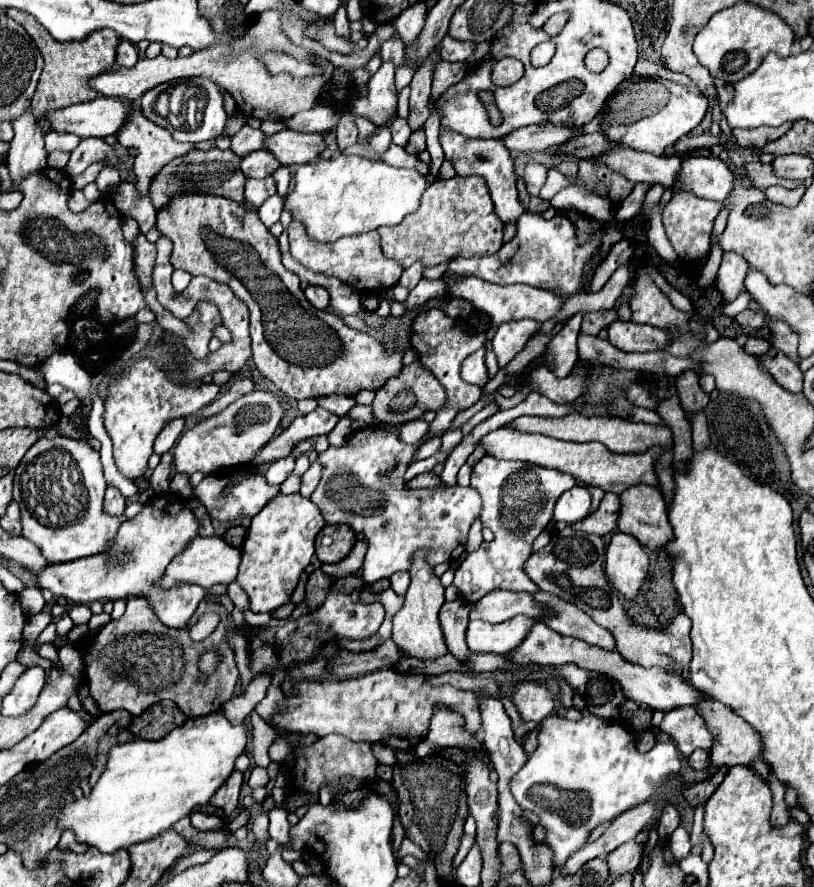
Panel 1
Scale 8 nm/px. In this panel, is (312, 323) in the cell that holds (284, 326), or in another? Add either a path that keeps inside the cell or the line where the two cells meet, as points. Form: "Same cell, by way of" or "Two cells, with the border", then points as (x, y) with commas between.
Same cell, by way of (298, 326)

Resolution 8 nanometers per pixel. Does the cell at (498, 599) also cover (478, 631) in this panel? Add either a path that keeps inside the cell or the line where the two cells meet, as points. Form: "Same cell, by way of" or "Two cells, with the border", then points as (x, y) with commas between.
Two cells, with the border (470, 621), (482, 620), (483, 622), (498, 624), (506, 622), (506, 620), (510, 620), (519, 614), (530, 616), (536, 621)

